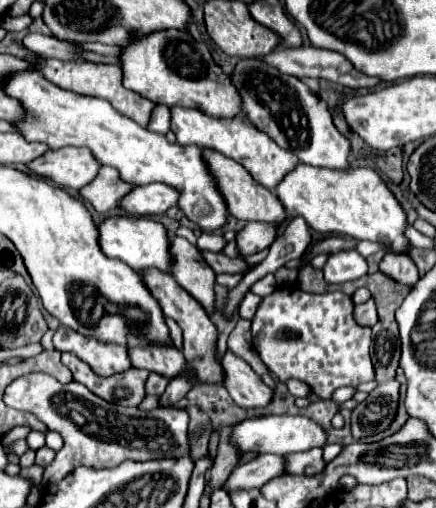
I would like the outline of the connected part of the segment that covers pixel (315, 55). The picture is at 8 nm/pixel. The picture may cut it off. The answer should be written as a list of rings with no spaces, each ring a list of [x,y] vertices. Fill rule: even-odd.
[[[302,47],[302,49],[274,49],[270,55],[264,57],[266,63],[270,63],[272,67],[276,67],[282,73],[294,75],[294,77],[318,77],[318,79],[328,79],[332,83],[350,87],[350,89],[370,89],[376,83],[380,83],[380,79],[372,79],[360,71],[356,71],[352,67],[352,63],[348,63],[348,59],[344,59],[340,53],[336,51],[328,51],[328,49],[318,49],[318,47]]]

